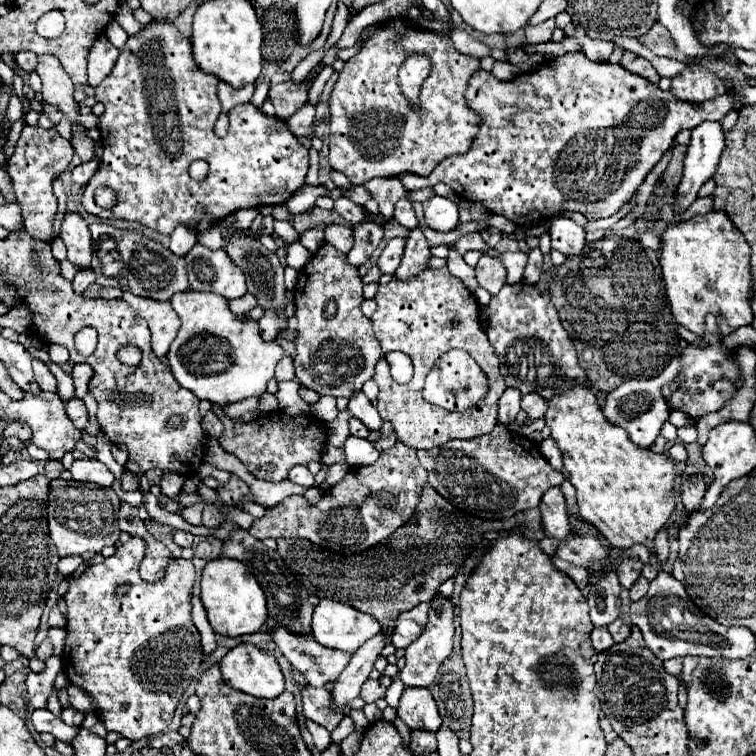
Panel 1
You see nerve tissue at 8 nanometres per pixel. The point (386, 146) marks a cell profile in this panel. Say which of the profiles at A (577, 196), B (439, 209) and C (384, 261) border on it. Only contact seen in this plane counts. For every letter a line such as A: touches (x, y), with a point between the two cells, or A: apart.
A: touches (476, 132)
B: apart
C: apart

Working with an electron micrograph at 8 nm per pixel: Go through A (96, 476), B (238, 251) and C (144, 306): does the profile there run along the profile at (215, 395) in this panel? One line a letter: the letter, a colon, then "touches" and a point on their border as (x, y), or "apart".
A: apart
B: touches (262, 336)
C: touches (179, 327)

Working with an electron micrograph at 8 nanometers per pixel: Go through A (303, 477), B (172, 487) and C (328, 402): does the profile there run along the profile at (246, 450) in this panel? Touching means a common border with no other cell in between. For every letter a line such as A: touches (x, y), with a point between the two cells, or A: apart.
A: touches (292, 467)
B: apart
C: touches (317, 419)

